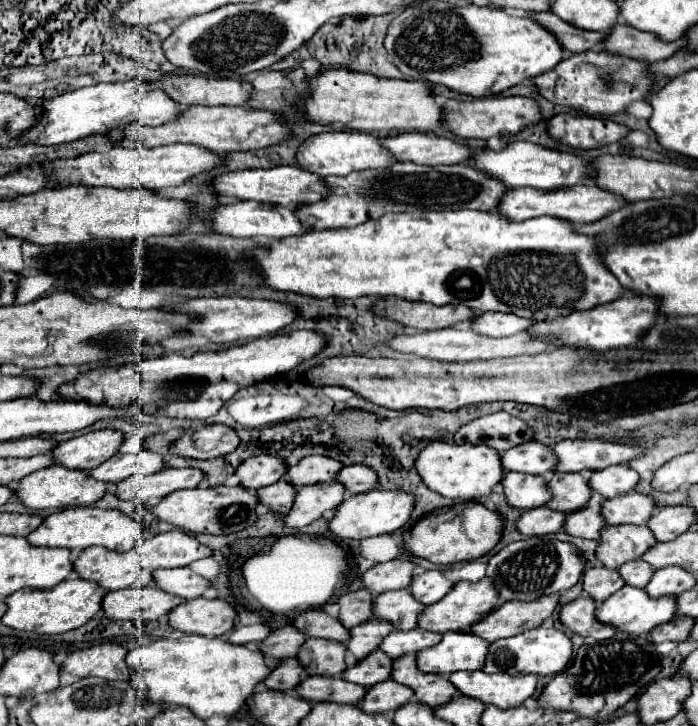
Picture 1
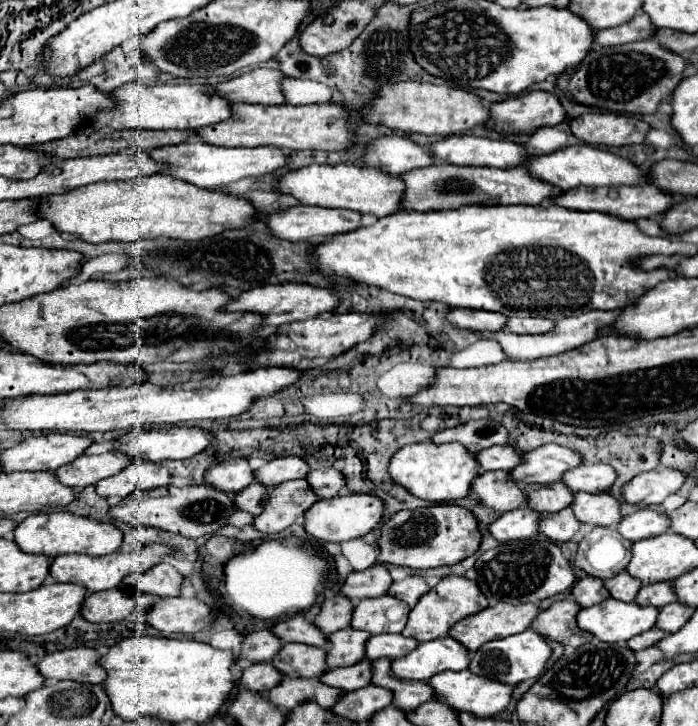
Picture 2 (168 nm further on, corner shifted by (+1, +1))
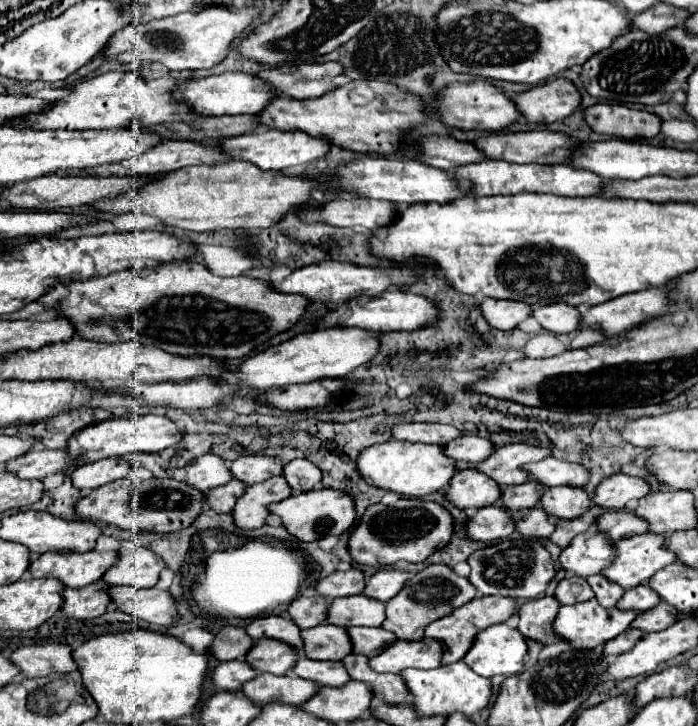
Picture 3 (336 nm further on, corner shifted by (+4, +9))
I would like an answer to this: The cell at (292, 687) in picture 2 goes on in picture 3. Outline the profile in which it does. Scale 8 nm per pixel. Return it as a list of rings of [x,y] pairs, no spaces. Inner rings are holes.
[[[258,674],[254,680],[246,682],[242,692],[254,702],[254,704],[294,704],[302,706],[318,692],[318,684],[300,676],[274,676],[274,674]]]

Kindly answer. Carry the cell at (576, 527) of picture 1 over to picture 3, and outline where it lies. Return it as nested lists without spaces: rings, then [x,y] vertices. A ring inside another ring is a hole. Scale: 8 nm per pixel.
[[[528,508],[528,510],[516,510],[512,512],[512,518],[516,522],[516,528],[526,538],[550,538],[554,532],[554,522],[542,508]]]

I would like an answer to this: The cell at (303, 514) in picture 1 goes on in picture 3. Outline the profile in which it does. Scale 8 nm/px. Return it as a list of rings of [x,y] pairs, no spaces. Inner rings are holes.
[[[274,476],[266,482],[248,486],[246,494],[238,498],[232,518],[238,528],[260,528],[270,516],[270,504],[282,502],[288,496],[292,496],[292,488],[288,486],[284,476]]]

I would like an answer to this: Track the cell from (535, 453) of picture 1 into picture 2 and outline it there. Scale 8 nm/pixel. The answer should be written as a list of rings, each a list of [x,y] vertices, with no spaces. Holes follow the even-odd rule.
[[[491,446],[489,450],[481,450],[475,454],[477,464],[483,472],[493,472],[493,470],[513,470],[521,462],[521,452],[515,450],[513,446]]]

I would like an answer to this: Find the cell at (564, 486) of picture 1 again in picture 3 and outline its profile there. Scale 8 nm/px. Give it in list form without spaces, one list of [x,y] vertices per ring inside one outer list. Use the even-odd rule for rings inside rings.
[[[524,482],[518,486],[504,486],[502,488],[502,498],[500,504],[506,510],[522,510],[522,508],[534,508],[538,506],[538,498],[542,498],[542,494],[546,492],[546,486],[542,486],[540,482]]]

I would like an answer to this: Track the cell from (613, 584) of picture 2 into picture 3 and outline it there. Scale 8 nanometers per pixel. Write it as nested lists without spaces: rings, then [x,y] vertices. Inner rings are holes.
[[[594,574],[594,576],[586,578],[586,580],[588,580],[588,584],[592,586],[592,590],[596,592],[598,602],[600,602],[602,606],[606,606],[606,608],[616,606],[616,602],[618,602],[618,600],[622,598],[622,594],[624,594],[624,588],[618,586],[618,584],[614,584],[614,582],[610,582],[604,574]]]

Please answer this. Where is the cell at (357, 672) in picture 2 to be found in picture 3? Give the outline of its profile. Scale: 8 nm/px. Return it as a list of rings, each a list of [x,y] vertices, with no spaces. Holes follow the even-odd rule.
[[[300,658],[294,666],[294,674],[320,686],[344,686],[350,680],[344,662],[314,662],[310,658]]]

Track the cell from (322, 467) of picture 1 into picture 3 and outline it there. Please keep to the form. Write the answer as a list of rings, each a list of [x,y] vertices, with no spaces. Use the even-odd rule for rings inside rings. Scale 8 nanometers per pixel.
[[[256,454],[256,456],[240,456],[238,460],[234,460],[230,464],[230,470],[232,470],[234,478],[238,478],[246,484],[256,484],[256,482],[264,482],[272,476],[282,474],[284,464],[276,456]]]

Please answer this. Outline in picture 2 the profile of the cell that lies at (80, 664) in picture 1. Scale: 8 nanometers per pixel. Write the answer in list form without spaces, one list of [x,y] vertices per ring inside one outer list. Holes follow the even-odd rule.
[[[67,648],[43,656],[37,670],[47,680],[75,680],[99,684],[105,680],[105,670],[99,666],[99,654],[91,648]]]

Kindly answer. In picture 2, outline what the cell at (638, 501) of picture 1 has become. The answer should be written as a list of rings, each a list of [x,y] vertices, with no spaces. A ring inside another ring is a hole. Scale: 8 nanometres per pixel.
[[[573,494],[571,508],[579,522],[589,526],[615,528],[623,518],[619,502],[609,494]]]

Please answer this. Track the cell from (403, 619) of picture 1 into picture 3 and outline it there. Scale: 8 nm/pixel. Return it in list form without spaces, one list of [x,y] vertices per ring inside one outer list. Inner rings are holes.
[[[364,594],[360,596],[346,596],[346,598],[336,598],[330,604],[328,610],[328,622],[336,626],[382,626],[386,614],[386,602],[368,598]]]

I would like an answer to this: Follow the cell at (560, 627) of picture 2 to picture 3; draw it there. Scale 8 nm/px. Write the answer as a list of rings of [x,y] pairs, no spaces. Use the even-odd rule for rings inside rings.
[[[542,596],[542,598],[530,600],[524,606],[520,606],[520,610],[518,610],[518,616],[520,616],[518,630],[526,638],[538,640],[542,644],[568,642],[568,640],[560,638],[552,628],[558,610],[560,610],[560,602],[554,596]]]

